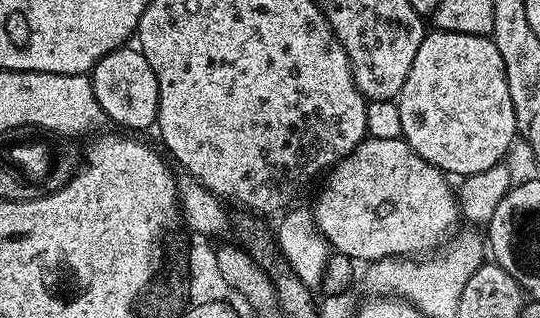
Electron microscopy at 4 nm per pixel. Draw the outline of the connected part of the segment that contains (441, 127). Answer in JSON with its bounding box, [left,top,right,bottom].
[398,30,518,177]

